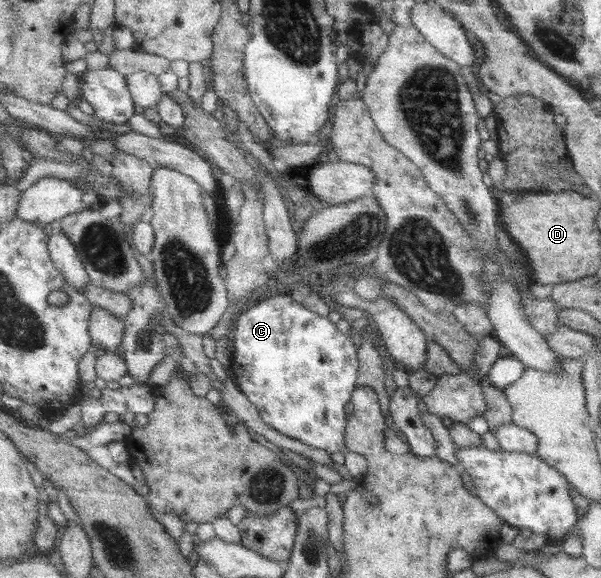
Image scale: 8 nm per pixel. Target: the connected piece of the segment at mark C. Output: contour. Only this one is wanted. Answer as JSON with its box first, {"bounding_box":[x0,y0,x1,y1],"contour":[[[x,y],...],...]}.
{"bounding_box":[228,294,360,452],"contour":[[[291,294],[253,302],[234,322],[234,340],[228,361],[232,377],[247,398],[258,408],[263,420],[307,446],[327,452],[346,452],[347,404],[358,387],[360,362],[358,343],[343,334],[335,323],[296,302]]]}

